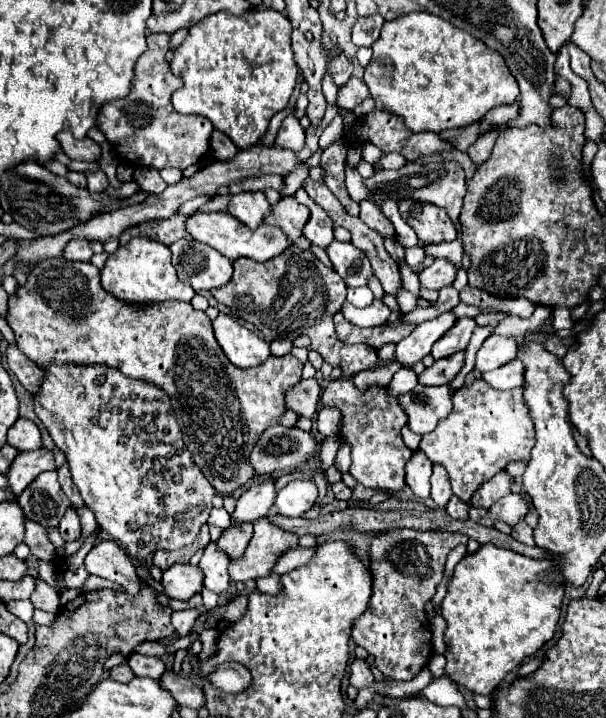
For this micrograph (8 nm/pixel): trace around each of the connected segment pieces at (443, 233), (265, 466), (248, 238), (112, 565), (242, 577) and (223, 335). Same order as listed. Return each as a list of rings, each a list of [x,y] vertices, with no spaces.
[[[399,200],[401,218],[415,230],[419,242],[441,244],[457,240],[457,230],[447,212],[435,204],[417,200]]]
[[[275,426],[267,428],[255,448],[251,450],[249,464],[253,466],[257,476],[271,472],[291,472],[301,468],[315,452],[319,444],[311,432],[303,432],[297,428]]]
[[[197,212],[187,220],[187,230],[197,242],[203,242],[203,244],[215,248],[217,252],[227,256],[231,262],[235,262],[241,256],[257,260],[257,262],[267,262],[267,260],[279,256],[289,246],[289,238],[281,228],[275,228],[269,224],[259,224],[259,228],[251,230],[245,224],[241,224],[239,220],[235,220],[235,216],[231,216],[229,212]]]
[[[105,540],[96,544],[85,556],[85,568],[89,570],[89,574],[125,586],[129,594],[139,594],[143,586],[131,558],[115,541]]]
[[[267,518],[255,520],[253,526],[255,526],[255,532],[247,550],[239,560],[231,560],[229,564],[229,576],[233,582],[245,582],[261,576],[269,576],[277,558],[283,552],[297,546],[295,544],[297,534],[279,530]]]
[[[219,312],[219,316],[213,320],[213,332],[225,356],[237,368],[259,366],[269,356],[269,344],[251,330],[239,326],[229,314]]]

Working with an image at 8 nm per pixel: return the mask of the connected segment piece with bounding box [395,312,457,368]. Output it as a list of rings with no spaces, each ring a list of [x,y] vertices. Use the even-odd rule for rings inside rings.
[[[445,312],[439,318],[421,322],[415,326],[415,330],[403,338],[397,344],[397,354],[395,360],[401,362],[405,368],[413,366],[415,362],[419,362],[425,354],[431,352],[431,346],[457,322],[457,316],[453,312]]]

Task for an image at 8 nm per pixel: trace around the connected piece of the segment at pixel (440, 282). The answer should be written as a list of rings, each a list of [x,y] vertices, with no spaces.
[[[435,258],[435,262],[425,268],[419,274],[421,286],[431,288],[431,290],[441,290],[443,286],[451,286],[457,276],[457,266],[445,258]]]

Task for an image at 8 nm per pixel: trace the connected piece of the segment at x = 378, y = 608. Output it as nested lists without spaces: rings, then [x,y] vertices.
[[[385,530],[369,542],[369,568],[373,576],[373,594],[367,612],[355,620],[351,640],[375,656],[375,666],[389,678],[413,680],[431,658],[431,626],[425,618],[425,602],[435,594],[443,578],[447,554],[469,538],[457,532],[417,532]]]

